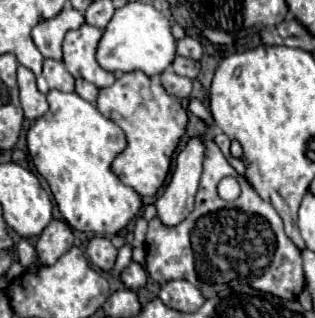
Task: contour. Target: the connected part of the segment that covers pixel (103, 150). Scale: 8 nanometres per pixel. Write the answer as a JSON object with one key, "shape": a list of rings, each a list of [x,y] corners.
{"shape":[[[52,89],[46,97],[50,103],[48,113],[36,119],[28,131],[28,153],[38,173],[48,181],[56,205],[72,229],[94,235],[118,235],[142,209],[142,197],[132,187],[124,185],[110,169],[112,161],[126,149],[124,131],[112,119],[104,117],[94,103],[84,101],[76,93],[62,93]]]}

